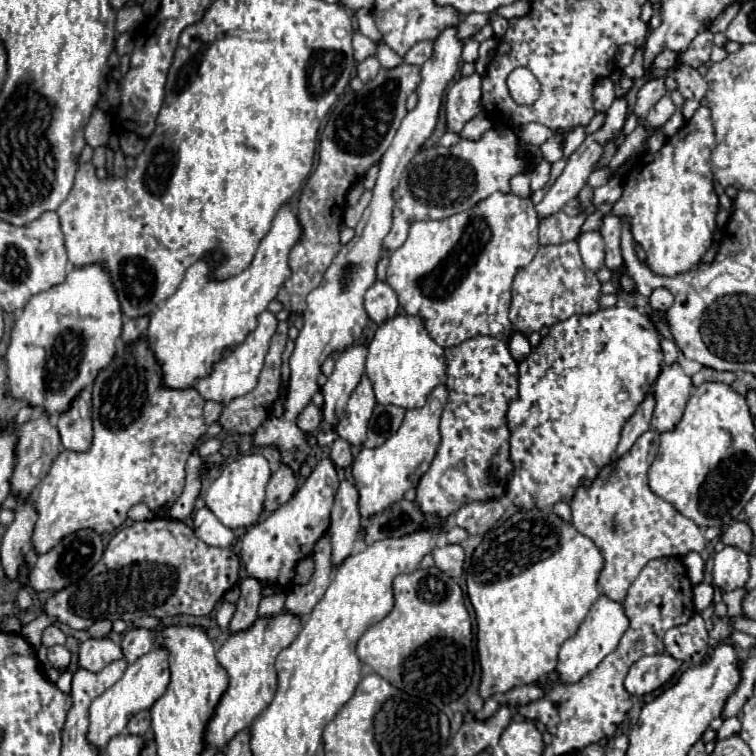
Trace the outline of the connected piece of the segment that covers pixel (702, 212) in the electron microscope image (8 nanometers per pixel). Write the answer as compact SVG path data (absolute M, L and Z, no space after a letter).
M699 107L695 115L673 135L657 153L643 153L633 161L633 169L627 173L623 183L623 195L613 205L613 215L619 215L621 223L631 225L633 241L647 253L647 265L653 273L673 277L695 269L701 257L711 247L715 217L719 211L719 199L713 189L711 173L711 151L715 149L715 133L707 107Z

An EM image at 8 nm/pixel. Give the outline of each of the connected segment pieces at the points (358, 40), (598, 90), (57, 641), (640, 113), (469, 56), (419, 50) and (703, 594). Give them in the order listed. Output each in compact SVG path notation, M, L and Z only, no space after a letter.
M355 33L353 35L353 51L355 51L355 61L363 61L363 59L375 55L377 45L371 39L367 39L365 35Z
M603 77L599 79L599 83L595 83L595 91L593 91L593 103L597 111L607 111L613 103L615 91L613 91L613 81L611 77Z
M49 625L45 631L43 631L43 645L45 647L51 647L51 645L63 645L65 643L65 633L57 627L57 625Z
M653 77L649 79L639 91L637 91L637 103L633 107L637 117L645 117L647 111L663 97L667 95L667 87L665 87L665 77Z
M469 39L463 47L463 61L473 63L477 59L477 49L479 49L479 43L475 39Z
M421 41L415 47L411 47L411 51L407 51L403 61L411 65L423 65L431 55L433 55L433 41Z
M699 583L693 587L693 603L695 603L695 609L697 613L701 613L703 609L707 609L713 601L713 585L709 583Z

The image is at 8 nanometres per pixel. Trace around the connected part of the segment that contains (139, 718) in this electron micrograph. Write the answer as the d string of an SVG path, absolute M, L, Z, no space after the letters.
M141 711L141 713L137 713L137 715L129 721L129 725L127 725L127 733L143 737L143 735L149 731L149 727L151 727L149 711Z

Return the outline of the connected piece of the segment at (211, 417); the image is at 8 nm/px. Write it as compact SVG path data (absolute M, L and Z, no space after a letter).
M207 401L205 403L205 423L215 423L219 419L219 415L221 415L221 409L223 409L221 403Z

